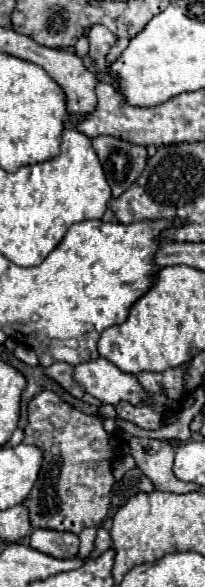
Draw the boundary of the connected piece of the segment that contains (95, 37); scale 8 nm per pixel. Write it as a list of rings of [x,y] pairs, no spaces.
[[[92,25],[88,31],[90,41],[90,57],[94,59],[98,71],[108,71],[108,63],[104,61],[108,49],[114,45],[116,37],[104,25]]]

